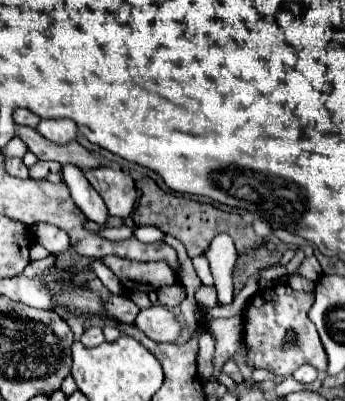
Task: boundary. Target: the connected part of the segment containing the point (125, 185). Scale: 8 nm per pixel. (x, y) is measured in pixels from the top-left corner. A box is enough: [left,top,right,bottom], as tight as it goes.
[83,166,137,218]

